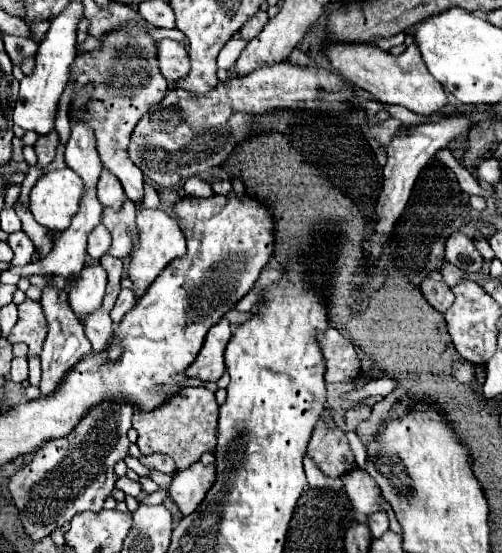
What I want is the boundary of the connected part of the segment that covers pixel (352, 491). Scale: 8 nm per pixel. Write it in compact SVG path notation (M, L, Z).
M363 468L351 470L341 480L343 480L347 496L353 504L355 514L369 516L375 510L383 510L383 506L379 502L379 488L377 488L375 480L371 480L371 476Z

